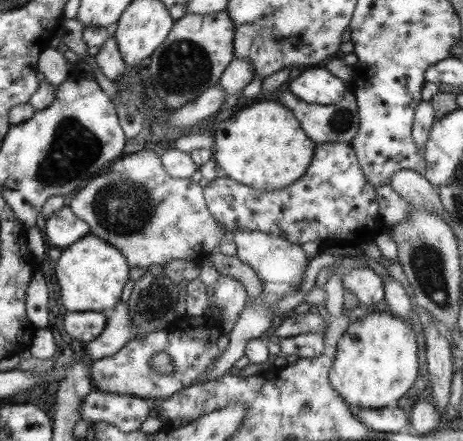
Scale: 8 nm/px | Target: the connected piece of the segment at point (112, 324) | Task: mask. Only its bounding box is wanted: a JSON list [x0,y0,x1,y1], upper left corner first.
[82,302,133,362]

